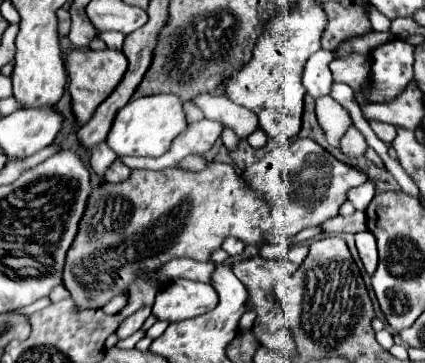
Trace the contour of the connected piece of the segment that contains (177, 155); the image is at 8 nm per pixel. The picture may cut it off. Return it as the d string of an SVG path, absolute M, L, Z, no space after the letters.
M200 120L200 122L192 122L188 124L188 128L172 142L172 148L160 156L160 158L128 158L122 156L120 160L128 166L128 168L144 168L144 170L164 170L164 168L172 168L176 166L182 158L190 156L190 154L206 154L214 142L220 138L222 134L222 124L216 120Z

